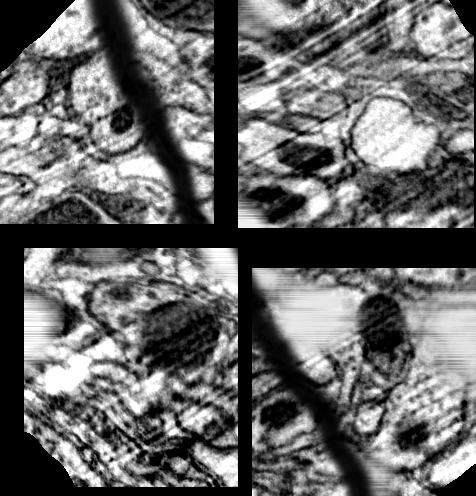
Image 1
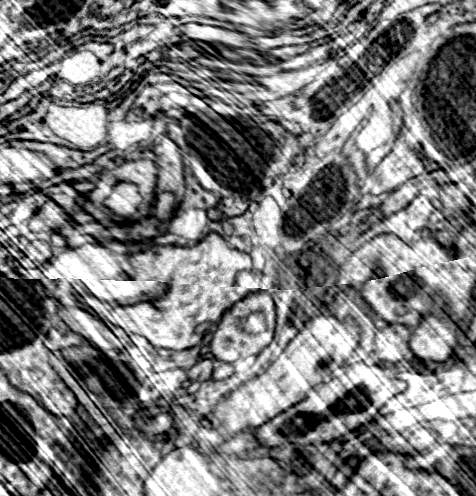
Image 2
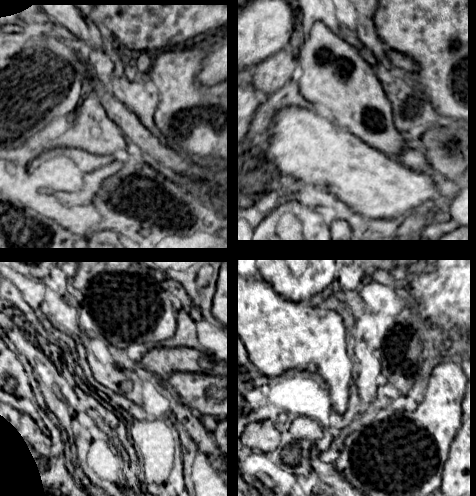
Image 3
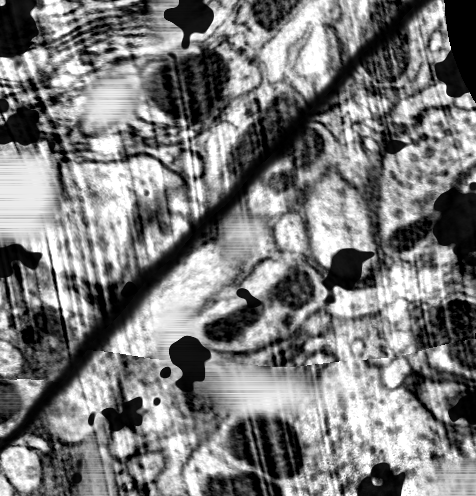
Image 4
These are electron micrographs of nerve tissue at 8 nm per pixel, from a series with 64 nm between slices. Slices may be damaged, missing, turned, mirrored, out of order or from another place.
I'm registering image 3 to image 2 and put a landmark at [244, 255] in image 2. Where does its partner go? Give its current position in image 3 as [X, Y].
[218, 269]

